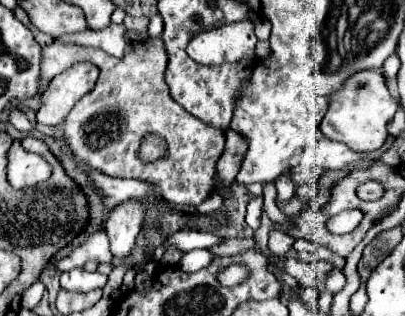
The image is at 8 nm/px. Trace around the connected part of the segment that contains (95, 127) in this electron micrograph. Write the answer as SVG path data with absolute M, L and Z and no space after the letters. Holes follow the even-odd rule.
M148 39L150 49L142 45L134 45L126 49L124 59L116 59L100 49L94 47L82 47L82 45L72 45L72 43L52 43L44 47L42 51L41 73L40 73L40 93L44 91L51 80L70 68L76 61L90 61L100 69L100 77L94 85L94 89L76 101L74 111L66 115L60 127L38 127L48 137L62 137L72 151L72 155L78 161L88 163L92 169L117 178L144 179L156 185L160 197L172 205L200 205L214 189L214 175L216 175L216 161L220 159L224 151L224 133L220 129L214 129L210 125L204 125L198 121L198 117L186 113L182 105L178 105L170 97L170 89L164 81L164 71L166 71L166 49L162 49L160 39ZM146 133L156 133L162 135L168 141L168 159L158 159L154 163L144 163L140 157L134 155L134 141L140 141L140 135Z

